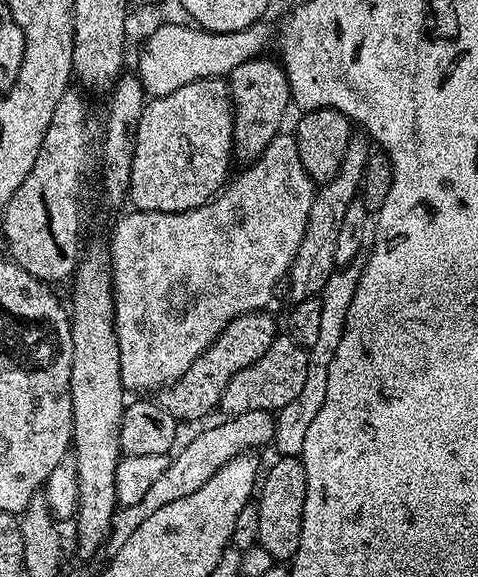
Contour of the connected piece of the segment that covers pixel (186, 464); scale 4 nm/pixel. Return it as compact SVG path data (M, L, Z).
M249 413L242 421L243 433L239 436L240 421L235 418L227 418L224 419L224 424L215 424L212 428L205 429L200 436L193 437L183 449L180 447L166 461L168 464L165 464L160 475L152 482L139 502L116 507L115 516L111 519L111 529L105 540L105 548L106 550L108 548L108 553L119 552L121 546L125 546L125 542L129 542L129 534L133 534L133 530L137 530L137 526L141 526L141 522L145 522L145 518L149 518L149 514L154 514L157 510L161 510L161 506L165 506L177 498L185 498L185 494L193 494L193 490L205 486L205 482L209 482L209 478L213 478L213 474L217 474L217 470L221 470L221 466L229 463L234 456L240 455L239 440L243 444L261 443L263 431L266 428L268 431L269 428L268 421L266 424L263 420L266 419L260 413Z

